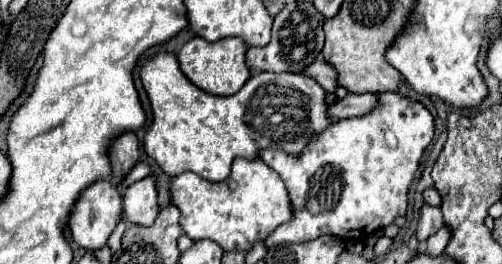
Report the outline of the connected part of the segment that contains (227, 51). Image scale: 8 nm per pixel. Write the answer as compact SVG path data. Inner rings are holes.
M193 37L191 41L187 41L181 47L177 59L179 59L181 71L199 89L203 89L211 95L233 95L251 77L251 71L247 69L247 61L245 61L245 51L247 51L247 45L241 41L241 37L227 37L227 39L215 41L215 43L209 43L201 37Z

